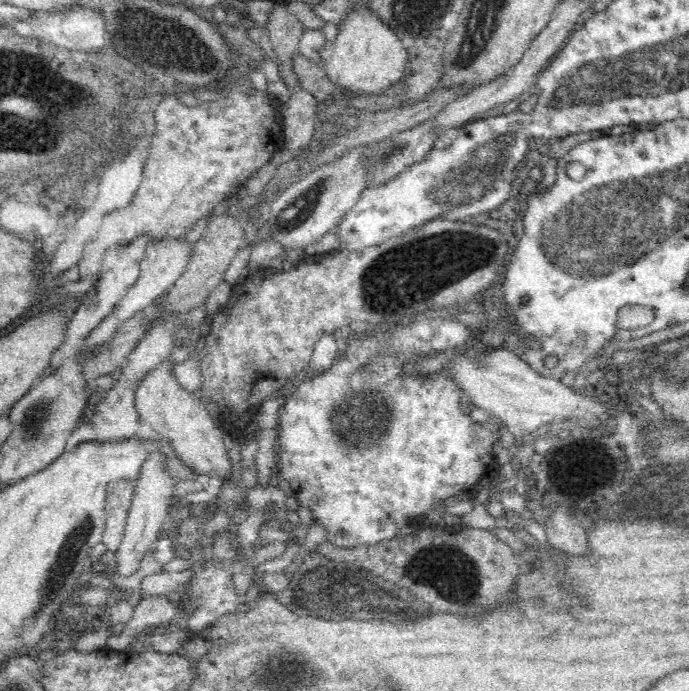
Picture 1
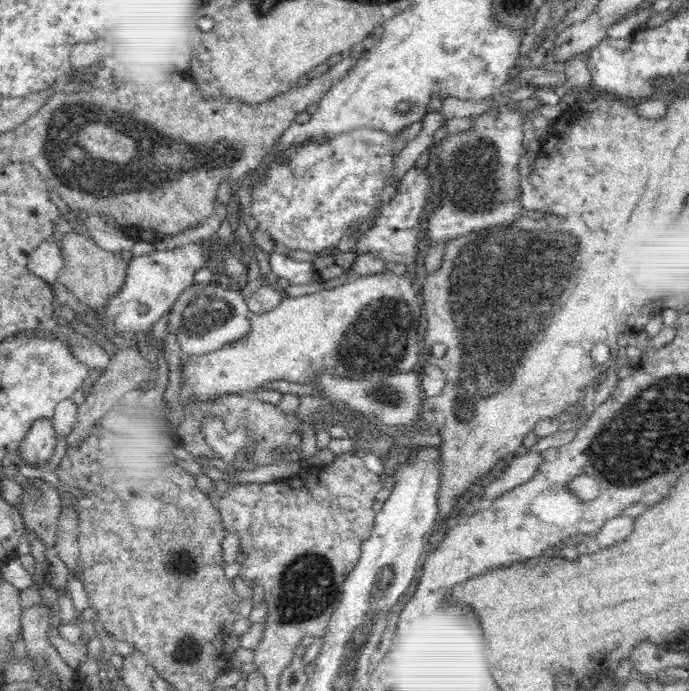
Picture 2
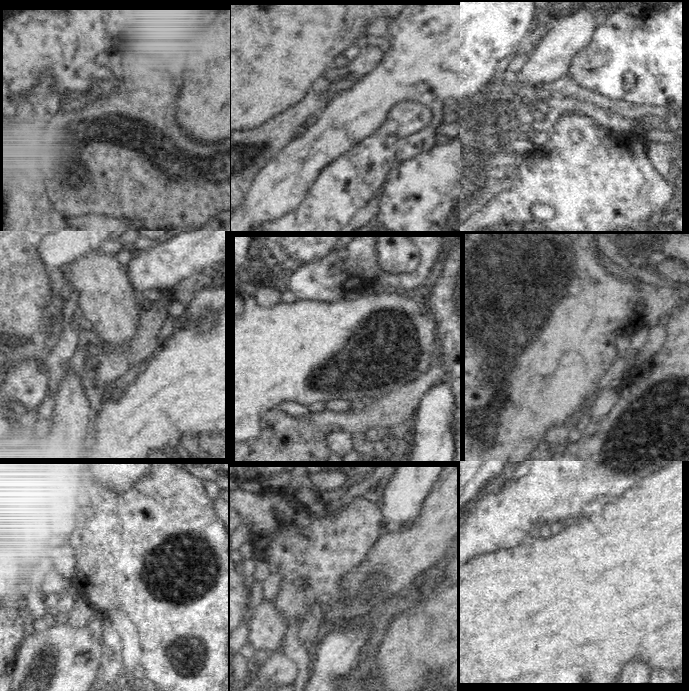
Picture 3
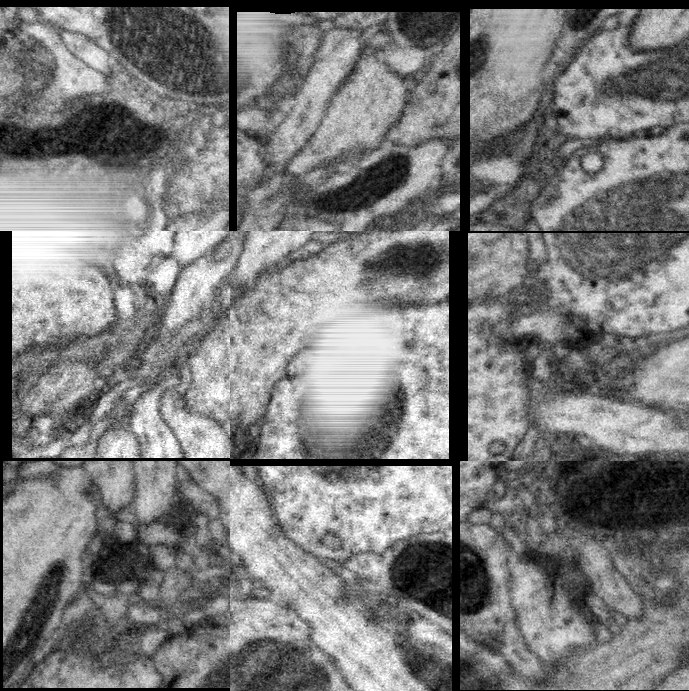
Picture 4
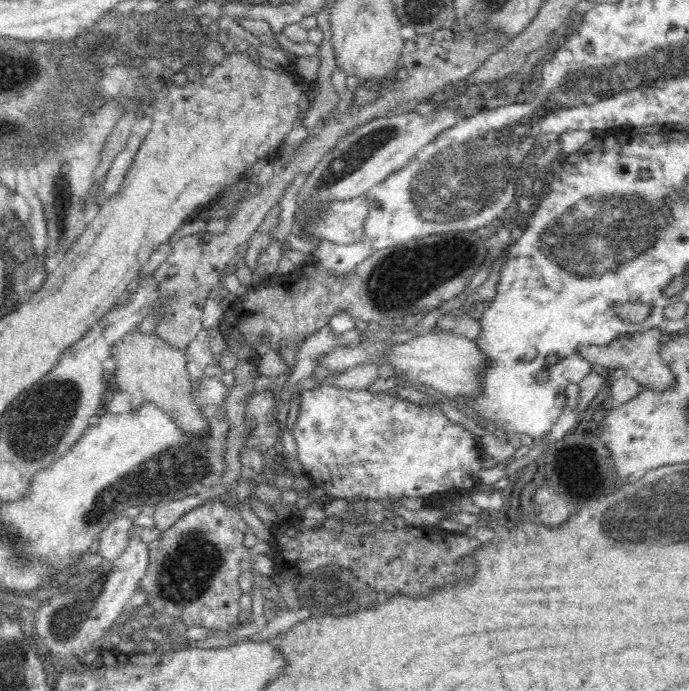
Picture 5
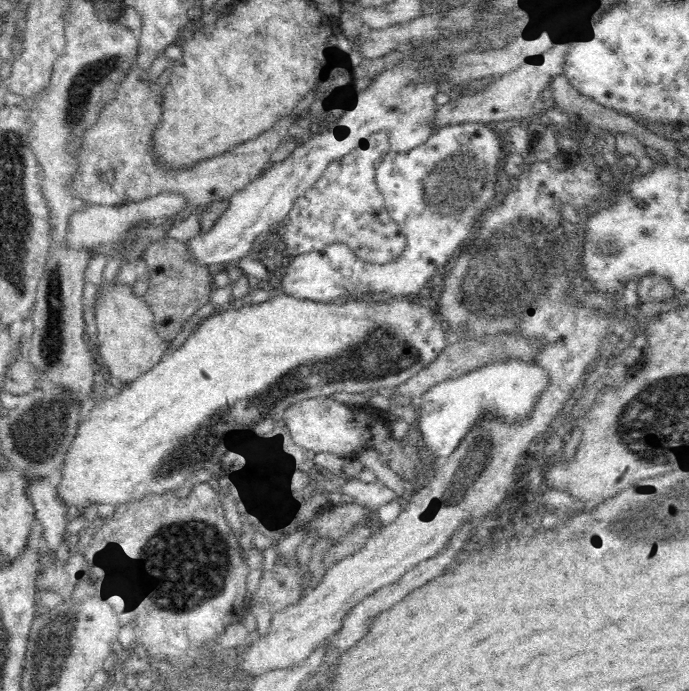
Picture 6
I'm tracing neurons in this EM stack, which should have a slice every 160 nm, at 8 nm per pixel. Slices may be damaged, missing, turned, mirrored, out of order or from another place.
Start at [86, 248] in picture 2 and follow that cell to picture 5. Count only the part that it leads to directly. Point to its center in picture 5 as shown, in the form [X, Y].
[150, 370]

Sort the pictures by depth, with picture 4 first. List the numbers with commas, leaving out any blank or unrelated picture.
4, 1, 5, 6, 3, 2

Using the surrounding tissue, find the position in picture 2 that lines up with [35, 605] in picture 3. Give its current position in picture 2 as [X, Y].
[37, 602]

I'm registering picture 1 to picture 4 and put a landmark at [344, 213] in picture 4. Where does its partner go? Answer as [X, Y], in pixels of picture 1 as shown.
[337, 202]

